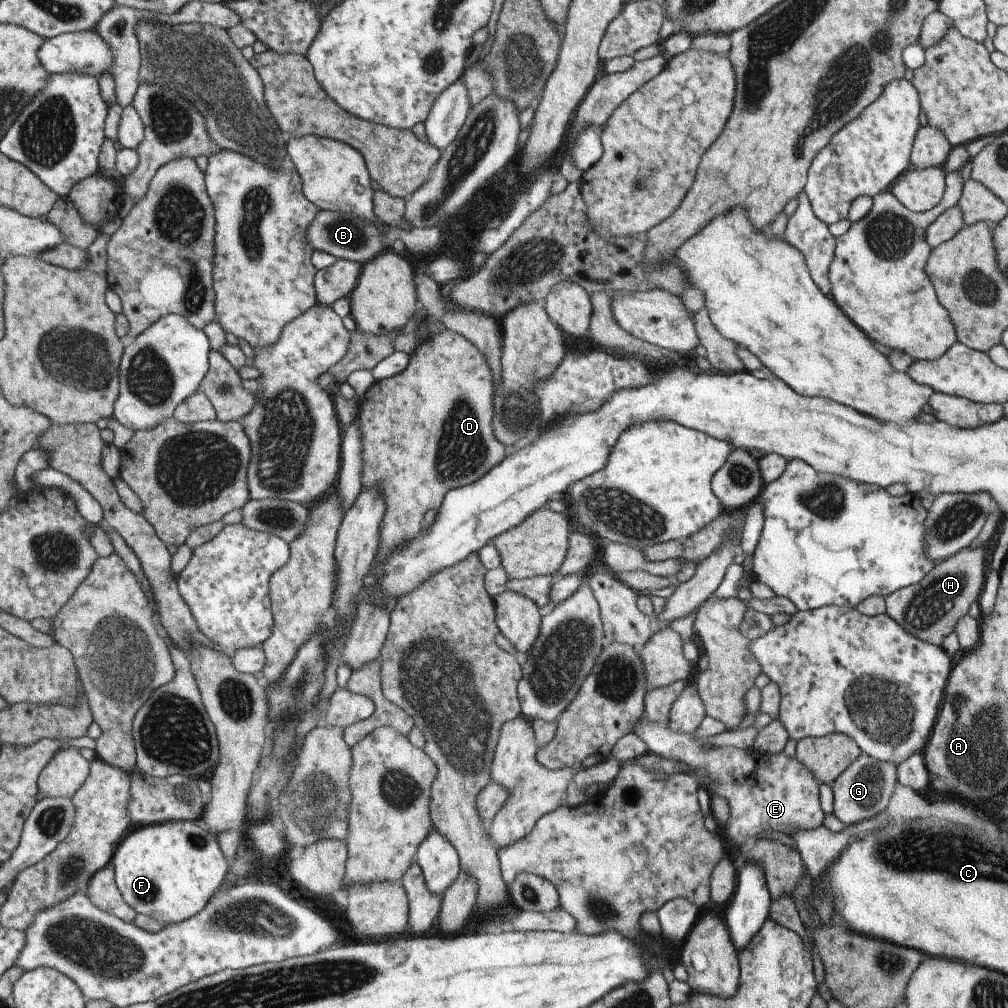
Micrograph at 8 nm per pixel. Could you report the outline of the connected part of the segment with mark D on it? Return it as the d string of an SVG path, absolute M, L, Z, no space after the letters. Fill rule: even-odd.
M443 328L439 334L431 334L426 340L421 341L419 345L409 355L409 361L405 370L391 376L389 379L375 381L367 392L361 397L358 410L359 416L357 416L357 428L359 428L359 436L361 436L361 486L363 488L369 488L369 486L381 486L381 492L383 492L383 500L385 500L385 512L383 512L383 520L379 524L379 546L376 552L375 562L383 560L385 556L389 556L395 548L403 546L405 542L409 542L413 536L419 536L419 530L421 526L421 519L426 510L437 509L441 506L441 500L445 496L445 492L449 492L451 488L459 488L459 486L467 486L475 480L479 480L489 468L493 468L495 464L499 464L503 458L505 458L505 448L503 444L499 444L495 438L493 438L493 428L491 426L491 416L493 416L492 410L492 382L493 376L491 376L491 370L487 366L487 358L477 350L477 346L473 346L469 340L465 340L461 334L452 332L447 328Z

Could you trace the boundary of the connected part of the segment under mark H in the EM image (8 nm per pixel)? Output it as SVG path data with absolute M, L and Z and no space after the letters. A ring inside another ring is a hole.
M983 548L961 549L953 556L937 564L915 584L895 589L885 595L884 604L887 616L890 616L903 630L916 639L940 646L941 640L953 630L955 623L967 613L971 602L978 600L981 585L984 584Z

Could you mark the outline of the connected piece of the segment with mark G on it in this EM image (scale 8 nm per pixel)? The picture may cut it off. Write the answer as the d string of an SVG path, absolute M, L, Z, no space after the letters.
M862 753L830 786L833 792L833 812L836 822L853 825L884 811L896 782L896 765Z

